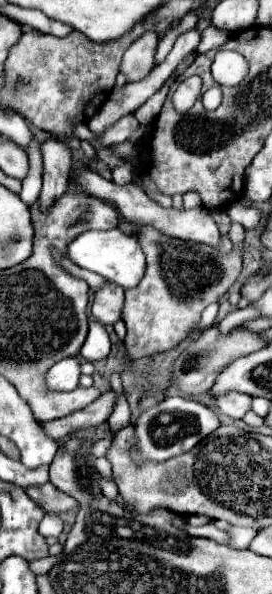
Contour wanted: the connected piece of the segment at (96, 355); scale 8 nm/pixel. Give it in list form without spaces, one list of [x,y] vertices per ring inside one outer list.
[[[91,323],[89,325],[89,335],[85,339],[85,345],[81,349],[81,355],[87,361],[101,361],[109,355],[111,351],[111,341],[109,341],[109,333],[105,331],[105,327],[101,323]]]

